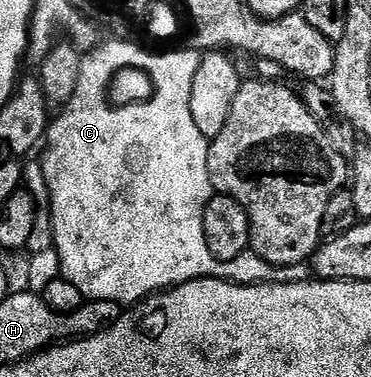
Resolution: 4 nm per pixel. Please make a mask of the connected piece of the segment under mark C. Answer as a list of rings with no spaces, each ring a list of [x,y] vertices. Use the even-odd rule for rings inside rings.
[[[142,48],[142,57],[144,57],[144,67],[137,65],[123,65],[115,73],[114,80],[108,77],[110,93],[107,96],[107,102],[104,103],[104,97],[98,95],[100,91],[86,93],[86,97],[80,101],[82,95],[72,93],[72,97],[66,105],[61,106],[58,118],[49,122],[44,138],[44,148],[42,153],[42,177],[46,180],[46,189],[50,192],[50,225],[54,228],[54,241],[61,262],[61,276],[68,279],[70,283],[79,288],[82,297],[91,301],[112,301],[123,307],[129,307],[140,301],[154,296],[155,293],[165,292],[167,289],[183,285],[185,282],[195,281],[197,278],[216,277],[222,280],[237,280],[243,285],[259,284],[278,284],[280,282],[304,282],[311,280],[312,269],[309,264],[289,265],[279,269],[275,265],[270,265],[266,260],[260,259],[253,250],[249,249],[242,253],[240,261],[222,262],[215,259],[208,247],[206,228],[204,219],[206,218],[207,205],[212,196],[212,186],[210,176],[208,175],[208,151],[210,150],[210,141],[196,127],[192,120],[192,79],[196,79],[196,71],[200,67],[203,54],[197,49],[176,49],[173,51],[151,51],[149,48]],[[137,81],[143,81],[142,90],[131,99],[130,105],[118,105],[126,97],[125,85],[134,85]]]

